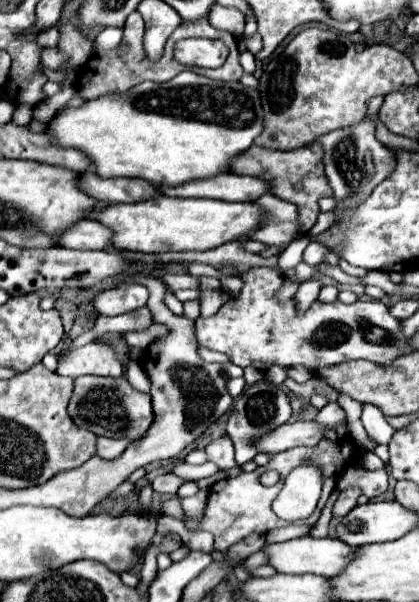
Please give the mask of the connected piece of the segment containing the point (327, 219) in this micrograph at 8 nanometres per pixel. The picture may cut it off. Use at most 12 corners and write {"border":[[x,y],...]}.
{"border":[[332,211],[320,213],[316,224],[309,232],[320,234],[334,223]]}

